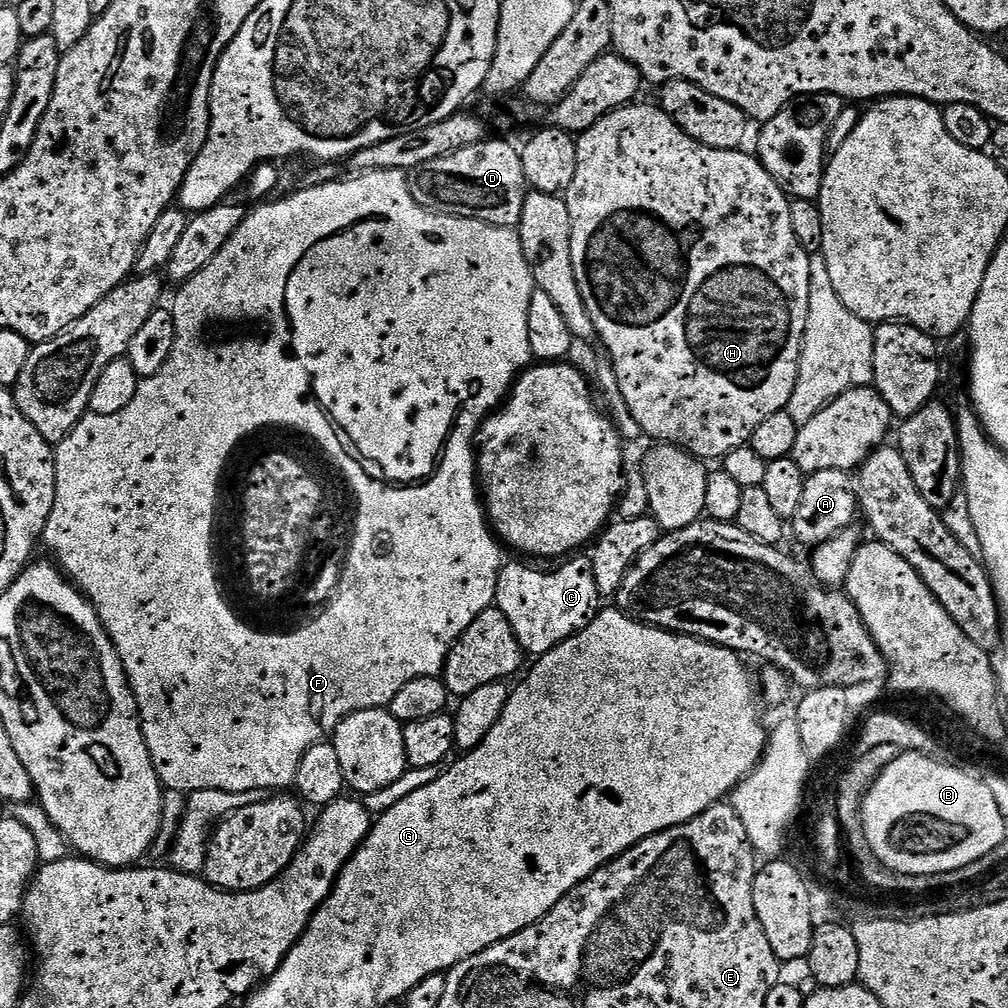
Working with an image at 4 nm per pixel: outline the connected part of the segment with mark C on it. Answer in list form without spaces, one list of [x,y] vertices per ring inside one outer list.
[[[591,559],[571,560],[553,572],[539,572],[524,564],[505,563],[501,567],[494,604],[502,610],[502,614],[506,614],[506,622],[510,622],[514,638],[518,638],[529,657],[545,656],[554,650],[554,646],[590,626],[596,613],[601,611],[602,597],[594,582]]]

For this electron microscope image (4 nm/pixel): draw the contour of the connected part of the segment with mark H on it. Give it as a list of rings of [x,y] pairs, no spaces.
[[[633,102],[623,108],[616,108],[610,114],[606,114],[594,126],[590,126],[585,132],[579,133],[576,149],[578,150],[578,170],[574,170],[574,182],[570,182],[566,199],[570,210],[570,226],[572,227],[572,257],[574,258],[574,278],[578,278],[578,290],[582,290],[582,302],[586,302],[586,310],[594,322],[594,330],[599,343],[604,343],[604,348],[608,351],[607,359],[612,368],[616,371],[618,386],[622,390],[622,398],[626,398],[626,406],[630,406],[630,414],[638,422],[641,433],[645,437],[649,436],[652,442],[661,444],[673,444],[676,448],[681,448],[683,452],[688,452],[701,462],[708,460],[719,461],[721,458],[730,455],[734,449],[743,448],[751,441],[754,430],[770,414],[778,414],[785,411],[790,402],[790,394],[794,394],[794,386],[798,378],[800,369],[800,351],[804,345],[804,331],[806,330],[806,318],[808,317],[808,307],[810,306],[810,262],[812,256],[798,242],[794,234],[794,225],[791,221],[790,198],[770,178],[770,174],[760,165],[759,159],[747,151],[731,148],[730,150],[714,150],[710,146],[702,146],[694,138],[690,138],[679,128],[674,121],[668,117],[663,108],[652,104],[640,104]]]

